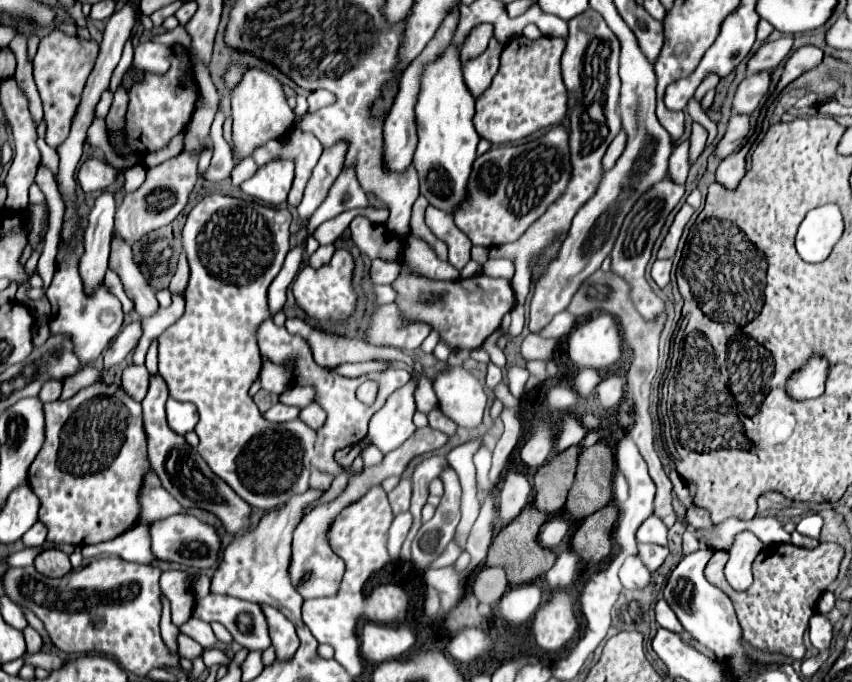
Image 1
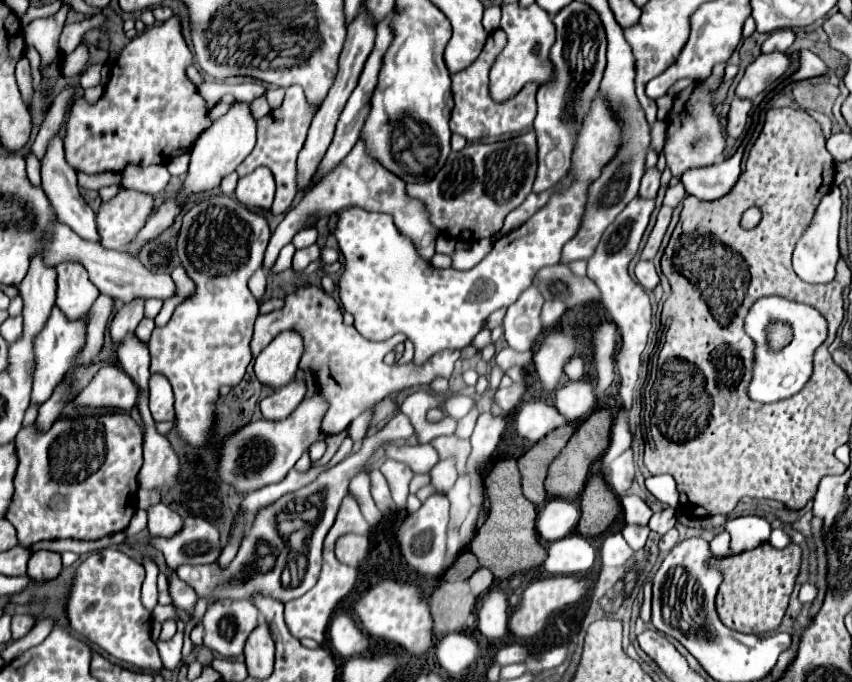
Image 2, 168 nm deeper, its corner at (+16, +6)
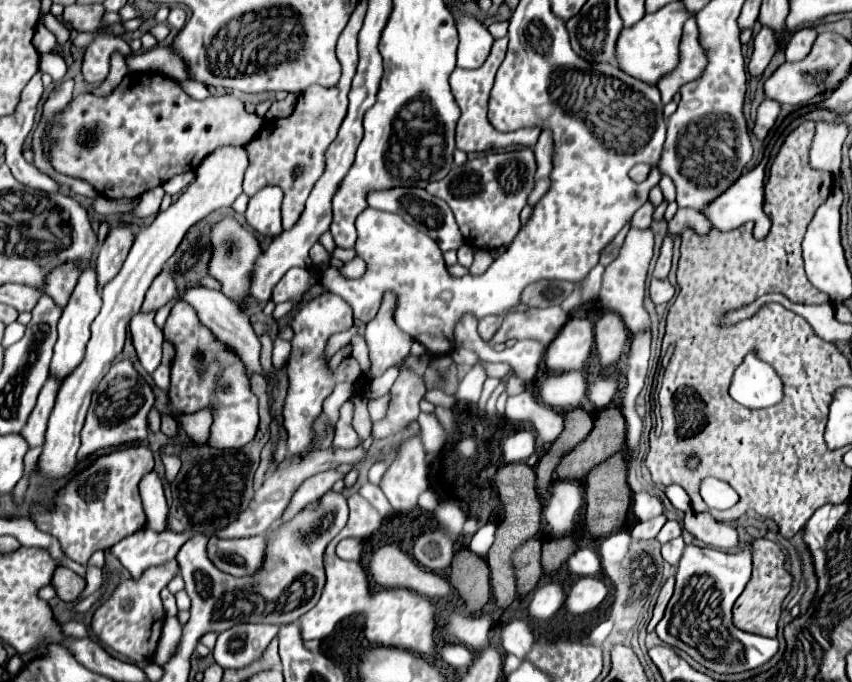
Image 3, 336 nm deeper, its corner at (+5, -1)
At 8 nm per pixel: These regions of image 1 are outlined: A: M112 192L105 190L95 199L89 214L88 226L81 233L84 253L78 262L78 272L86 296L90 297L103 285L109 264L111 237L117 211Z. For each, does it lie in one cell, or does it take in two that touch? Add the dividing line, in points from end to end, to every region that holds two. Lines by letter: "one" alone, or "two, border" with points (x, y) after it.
A: one

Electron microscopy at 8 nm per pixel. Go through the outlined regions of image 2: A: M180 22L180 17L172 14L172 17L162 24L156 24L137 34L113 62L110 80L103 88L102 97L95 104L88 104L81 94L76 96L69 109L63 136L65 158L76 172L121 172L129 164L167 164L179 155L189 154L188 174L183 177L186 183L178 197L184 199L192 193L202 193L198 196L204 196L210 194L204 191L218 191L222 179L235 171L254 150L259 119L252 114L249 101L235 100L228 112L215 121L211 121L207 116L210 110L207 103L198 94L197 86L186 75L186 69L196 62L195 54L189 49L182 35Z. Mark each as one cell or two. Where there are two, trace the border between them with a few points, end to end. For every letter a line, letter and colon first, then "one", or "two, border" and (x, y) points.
A: two, border (212, 121), (195, 139), (189, 153)

